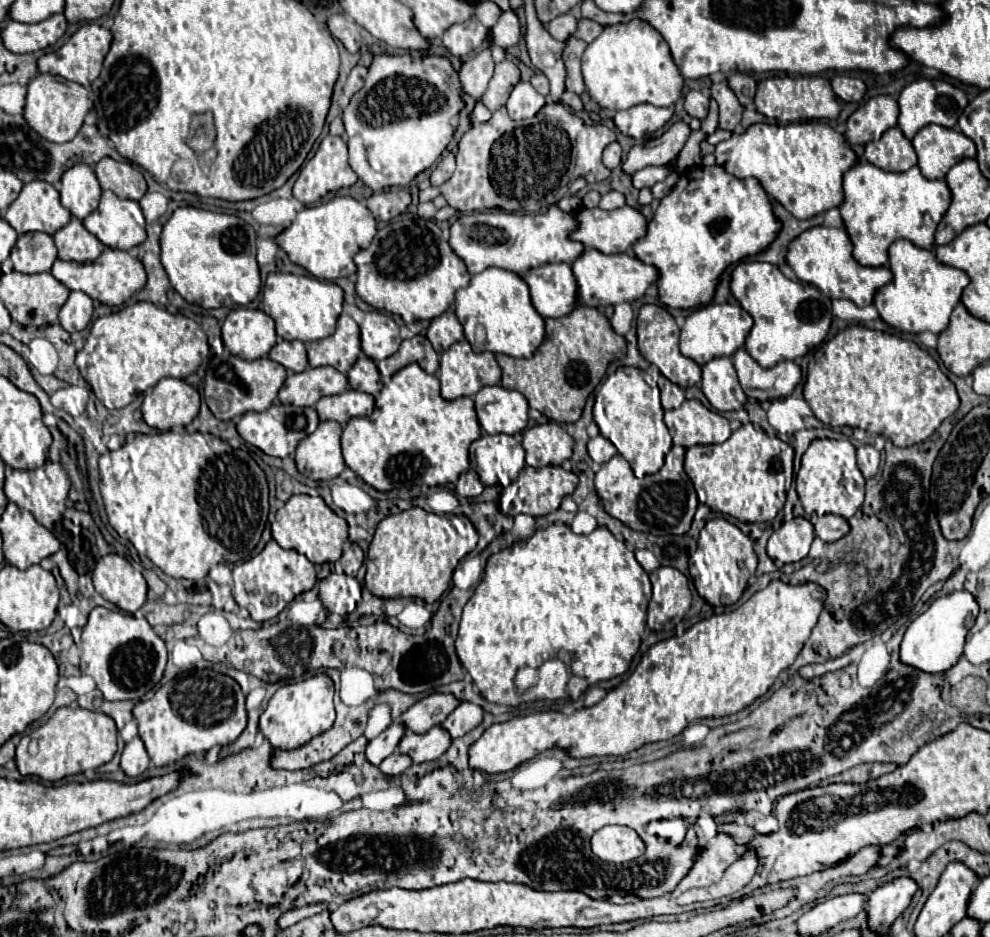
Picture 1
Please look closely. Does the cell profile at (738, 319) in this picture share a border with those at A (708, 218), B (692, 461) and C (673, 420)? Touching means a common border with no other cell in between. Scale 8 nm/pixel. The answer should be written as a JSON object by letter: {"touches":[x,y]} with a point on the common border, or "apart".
{"A":{"touches":[702,305]},"B":"apart","C":"apart"}

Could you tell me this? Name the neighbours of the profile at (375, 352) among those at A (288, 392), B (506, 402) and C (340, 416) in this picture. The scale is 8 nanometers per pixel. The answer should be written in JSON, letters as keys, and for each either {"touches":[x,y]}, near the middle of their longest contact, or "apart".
{"A":"apart","B":"apart","C":"apart"}

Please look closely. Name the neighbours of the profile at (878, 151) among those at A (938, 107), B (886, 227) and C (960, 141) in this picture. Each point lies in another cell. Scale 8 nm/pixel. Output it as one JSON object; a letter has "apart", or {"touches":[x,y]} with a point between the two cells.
{"A":{"touches":[903,133]},"B":{"touches":[888,170]},"C":{"touches":[915,152]}}

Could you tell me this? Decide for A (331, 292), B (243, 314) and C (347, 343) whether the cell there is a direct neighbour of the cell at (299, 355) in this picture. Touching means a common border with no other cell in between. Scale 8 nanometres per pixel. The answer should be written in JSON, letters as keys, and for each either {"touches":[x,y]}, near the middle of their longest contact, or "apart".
{"A":{"touches":[291,340]},"B":{"touches":[273,346]},"C":{"touches":[307,355]}}

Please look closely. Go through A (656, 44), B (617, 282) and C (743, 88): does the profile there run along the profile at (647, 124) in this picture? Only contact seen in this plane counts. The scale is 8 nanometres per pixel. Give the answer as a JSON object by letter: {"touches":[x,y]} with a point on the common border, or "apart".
{"A":{"touches":[641,104]},"B":"apart","C":"apart"}

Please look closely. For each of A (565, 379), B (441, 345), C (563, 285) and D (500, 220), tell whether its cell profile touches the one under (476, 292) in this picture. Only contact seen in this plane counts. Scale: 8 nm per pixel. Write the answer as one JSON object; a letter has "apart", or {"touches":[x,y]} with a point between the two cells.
{"A":{"touches":[534,351]},"B":{"touches":[459,321]},"C":{"touches":[530,297]},"D":{"touches":[499,267]}}

